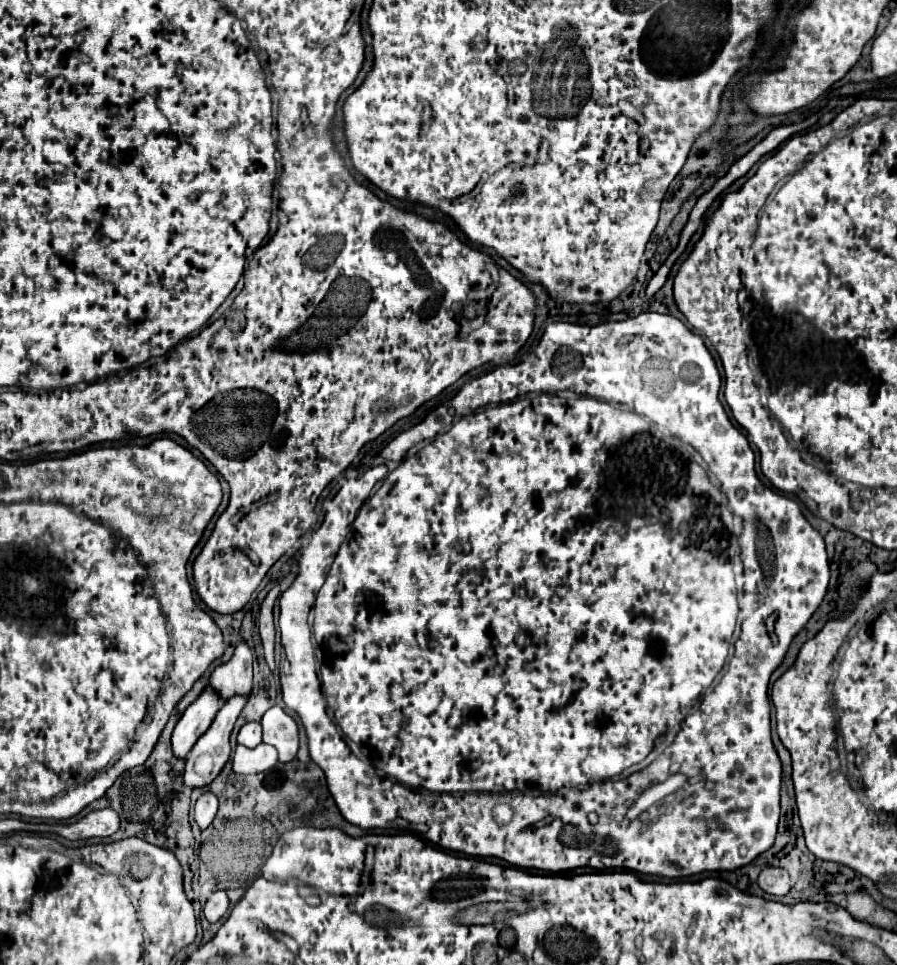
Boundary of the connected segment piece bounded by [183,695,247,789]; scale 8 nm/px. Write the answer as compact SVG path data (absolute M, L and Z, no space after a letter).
M237 695L235 699L231 699L231 703L223 703L223 707L219 709L213 725L209 727L209 731L195 743L195 747L191 749L191 755L187 755L185 759L185 773L183 773L183 785L187 789L201 789L213 783L213 779L221 773L221 769L225 767L225 763L229 761L231 755L231 745L229 745L229 735L233 731L233 725L241 713L241 709L245 707L247 697Z

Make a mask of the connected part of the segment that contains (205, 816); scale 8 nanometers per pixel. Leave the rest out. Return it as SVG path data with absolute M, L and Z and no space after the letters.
M203 793L195 805L195 823L199 829L207 829L217 815L217 797L213 793Z

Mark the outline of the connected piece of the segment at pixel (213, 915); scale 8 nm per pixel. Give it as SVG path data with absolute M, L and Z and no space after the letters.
M215 891L207 899L207 903L203 907L203 915L205 915L205 919L209 923L215 923L215 921L219 921L227 913L227 909L229 909L229 897L227 897L227 893L225 891Z

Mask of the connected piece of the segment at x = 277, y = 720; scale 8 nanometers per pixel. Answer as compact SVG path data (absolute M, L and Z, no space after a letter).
M275 705L263 715L261 725L263 725L263 743L273 745L279 751L281 763L293 761L299 751L299 729L295 719Z

